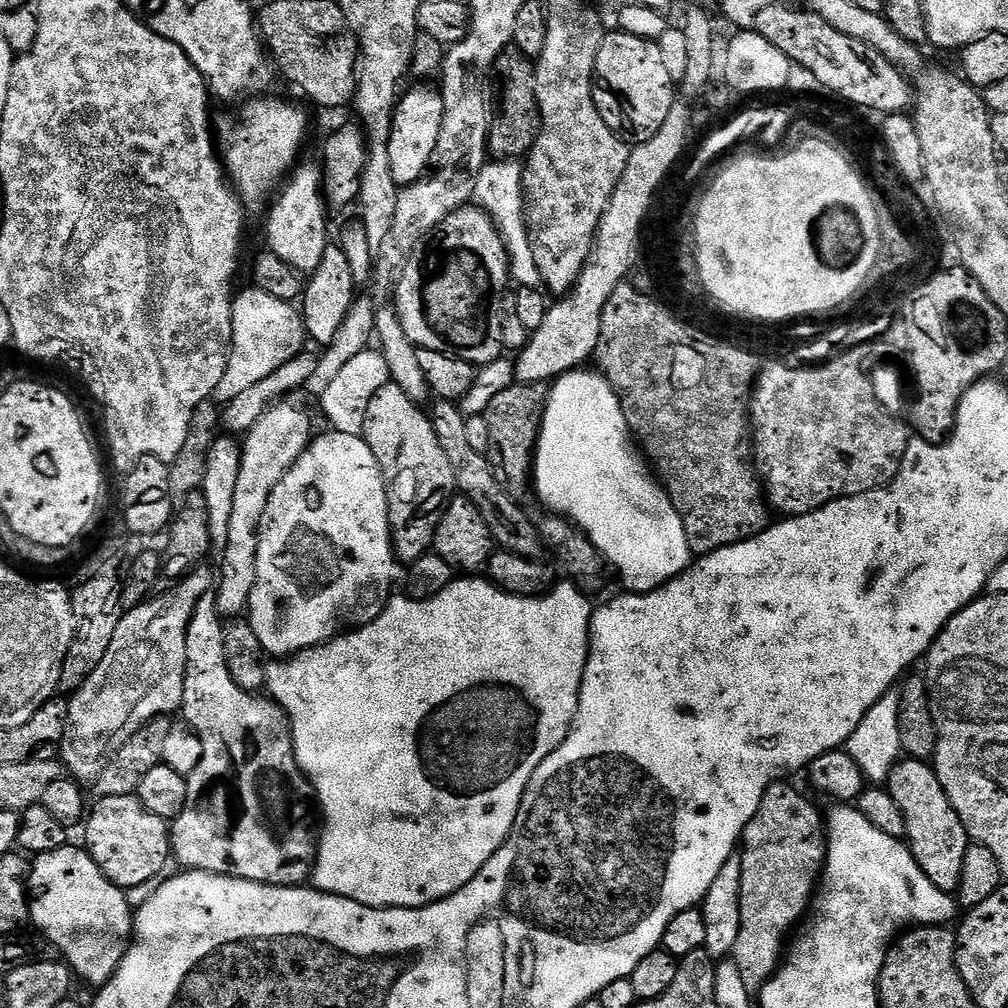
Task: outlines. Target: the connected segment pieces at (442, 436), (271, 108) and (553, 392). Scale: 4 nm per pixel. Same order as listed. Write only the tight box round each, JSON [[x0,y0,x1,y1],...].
[[430,400,542,557],[218,94,308,213],[534,370,694,593]]

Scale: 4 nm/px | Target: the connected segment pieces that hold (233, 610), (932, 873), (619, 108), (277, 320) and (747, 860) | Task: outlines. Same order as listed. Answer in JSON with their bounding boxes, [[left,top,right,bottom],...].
[[214,398,313,618],[886,759,970,893],[592,30,678,145],[215,286,304,406],[730,782,827,994]]

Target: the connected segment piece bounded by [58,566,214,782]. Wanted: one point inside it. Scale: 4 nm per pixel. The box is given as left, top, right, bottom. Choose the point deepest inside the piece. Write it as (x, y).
(141, 679)

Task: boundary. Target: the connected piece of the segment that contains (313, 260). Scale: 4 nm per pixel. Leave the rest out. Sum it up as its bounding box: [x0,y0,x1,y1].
[264,164,330,274]

